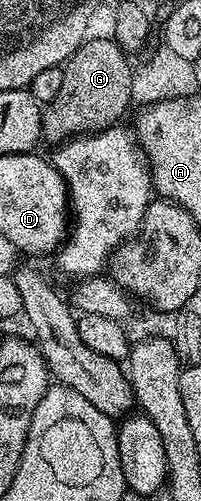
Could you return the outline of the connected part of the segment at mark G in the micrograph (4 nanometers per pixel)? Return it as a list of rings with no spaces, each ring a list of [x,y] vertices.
[[[88,38],[71,56],[66,64],[62,65],[65,74],[61,91],[57,98],[49,102],[43,109],[43,134],[42,139],[48,140],[51,146],[58,146],[68,140],[74,140],[76,136],[85,136],[92,132],[103,132],[107,128],[114,128],[119,120],[127,112],[127,107],[132,107],[131,77],[133,64],[130,64],[128,53],[124,52],[114,39],[94,40]]]

